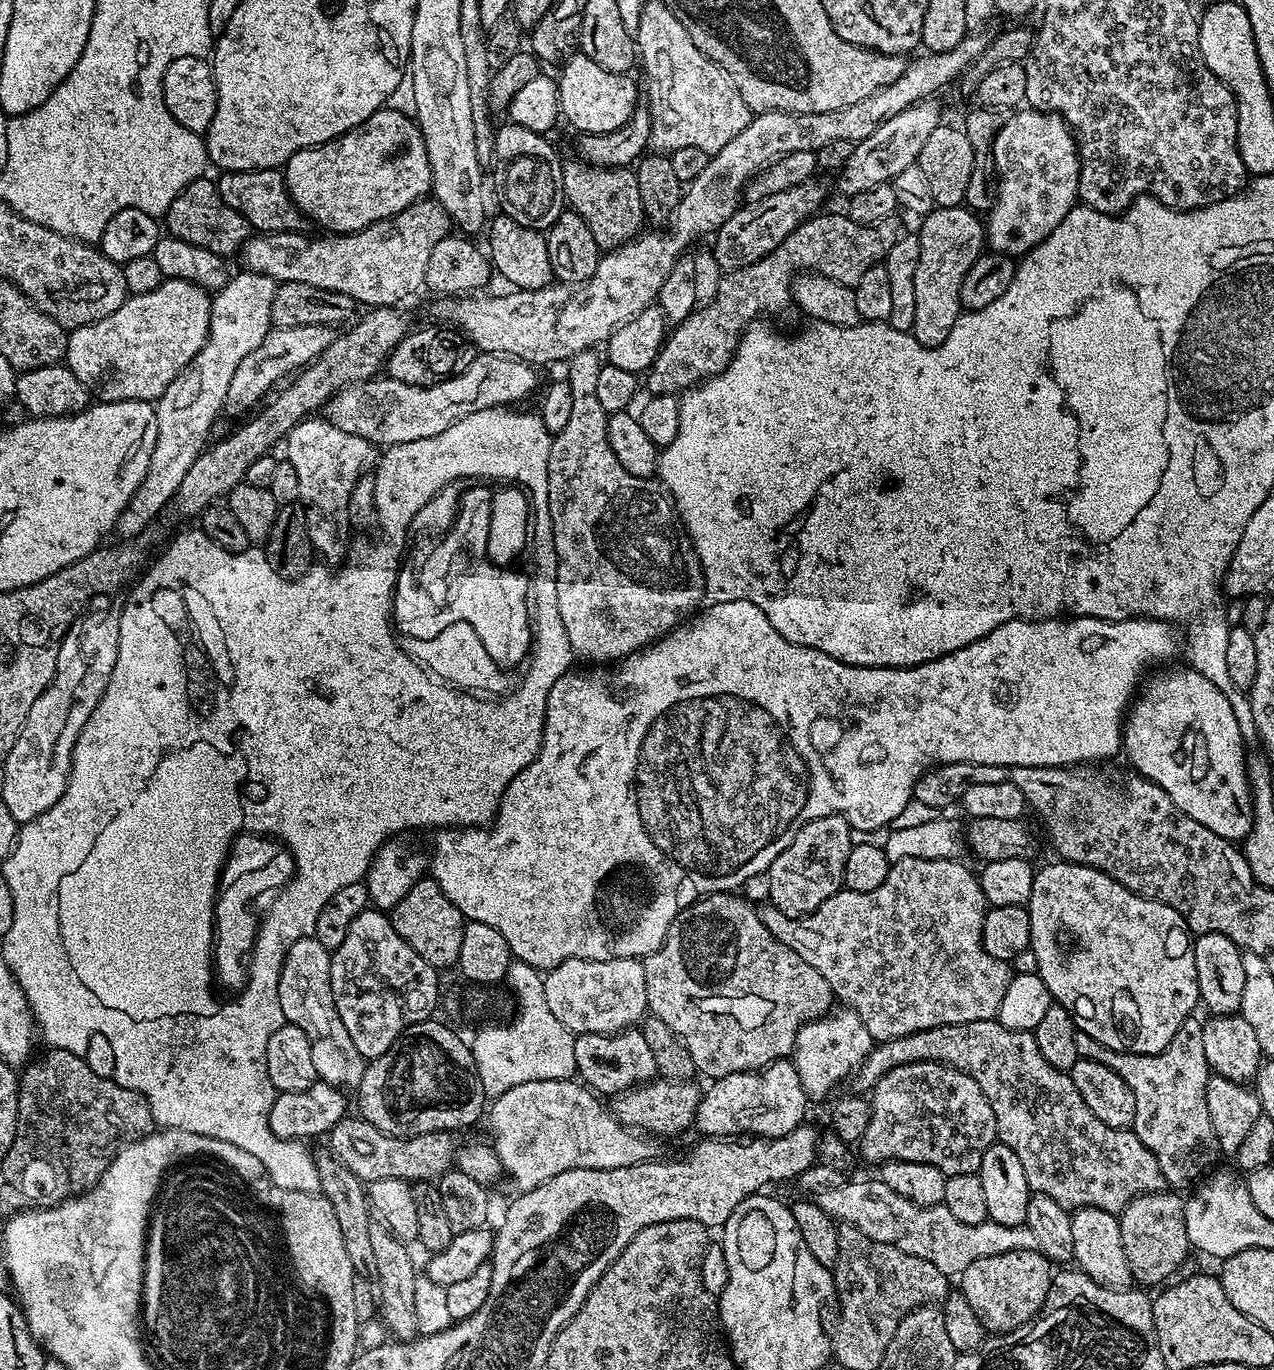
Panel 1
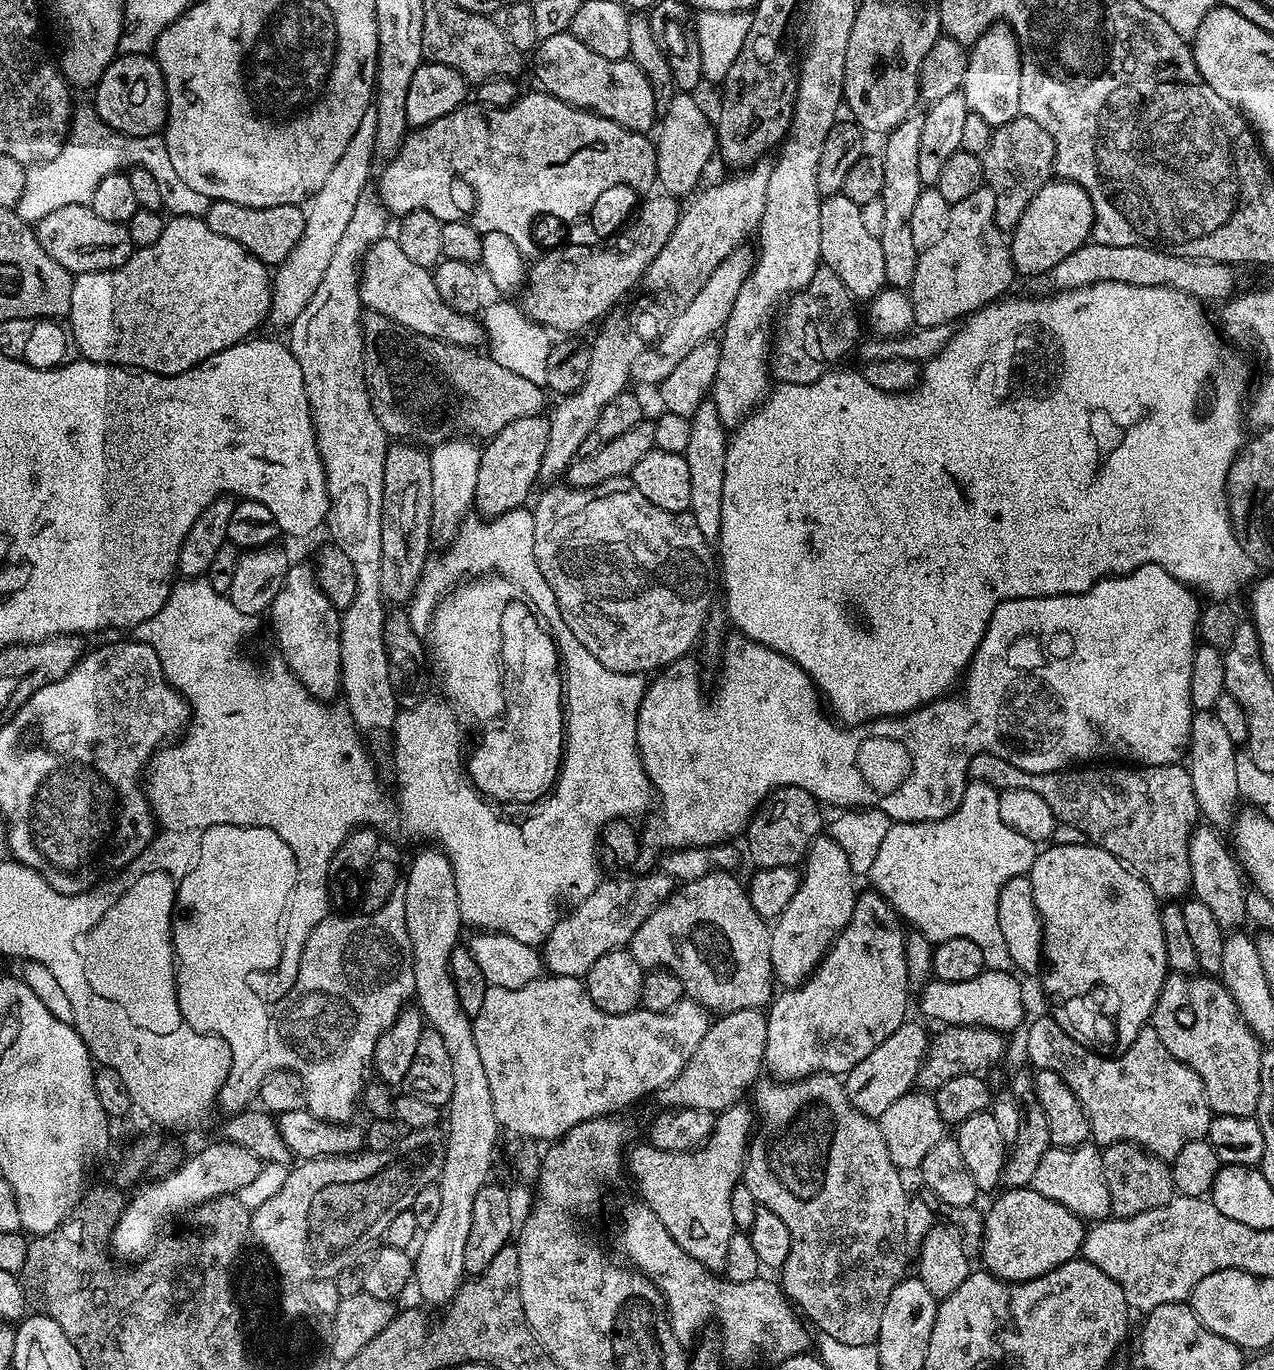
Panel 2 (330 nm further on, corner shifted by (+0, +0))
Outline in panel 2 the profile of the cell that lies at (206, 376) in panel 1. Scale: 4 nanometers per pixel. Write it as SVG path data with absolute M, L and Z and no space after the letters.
M369 110L362 118L354 138L350 138L350 146L346 146L342 158L338 158L338 163L330 169L326 182L322 182L322 190L315 192L307 201L302 238L272 276L272 305L268 307L268 320L280 328L287 329L296 321L298 314L306 310L310 298L314 298L314 290L322 286L322 274L326 274L326 266L330 266L330 258L334 258L334 246L338 246L342 239L342 230L346 230L350 223L354 206L358 206L358 198L369 187L368 175L372 172L372 160L376 156L377 130L378 118L375 111Z

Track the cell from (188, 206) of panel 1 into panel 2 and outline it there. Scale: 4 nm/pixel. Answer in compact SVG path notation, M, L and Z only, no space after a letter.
M214 200L209 203L208 213L203 220L214 230L214 234L222 234L222 238L230 238L230 242L238 242L247 252L269 266L279 266L298 246L304 233L306 212L299 204L286 206L266 206L265 208L251 208L238 206L238 202L222 202Z

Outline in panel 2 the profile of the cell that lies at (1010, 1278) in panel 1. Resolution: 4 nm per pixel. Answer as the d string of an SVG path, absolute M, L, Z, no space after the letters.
M1031 1186L1001 1191L1001 1196L983 1213L984 1238L978 1251L984 1259L983 1267L999 1280L1033 1280L1066 1262L1077 1259L1084 1247L1085 1221L1074 1215L1066 1206L1038 1194Z

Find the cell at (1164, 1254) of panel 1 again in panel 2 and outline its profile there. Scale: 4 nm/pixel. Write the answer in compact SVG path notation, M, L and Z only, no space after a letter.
M1109 1144L1101 1151L1100 1157L1102 1174L1110 1190L1113 1217L1125 1220L1134 1214L1142 1214L1146 1210L1158 1210L1158 1206L1166 1206L1166 1202L1172 1200L1174 1189L1171 1167L1156 1156L1151 1156L1140 1145Z

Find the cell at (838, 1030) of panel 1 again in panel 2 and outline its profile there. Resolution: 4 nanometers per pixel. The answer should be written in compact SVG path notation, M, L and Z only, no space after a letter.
M827 834L817 836L802 861L800 885L794 890L794 898L790 898L790 904L770 928L770 962L777 985L784 984L780 986L790 989L804 983L831 948L833 940L850 922L858 895L852 878L854 864L849 853L847 856L843 846Z

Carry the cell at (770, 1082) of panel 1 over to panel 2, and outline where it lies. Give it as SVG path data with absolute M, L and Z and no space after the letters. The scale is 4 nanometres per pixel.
M875 890L867 891L857 895L850 922L833 940L811 976L804 983L781 991L781 996L779 993L771 1001L766 1012L768 1025L764 1050L764 1068L769 1077L787 1082L817 1074L835 1077L847 1074L855 1064L862 1062L862 1058L866 1058L866 1054L870 1054L870 1050L874 1050L874 1046L882 1046L894 1030L906 1023L907 1016L904 1015L908 1012L910 991L904 953L906 932L900 929L902 924L896 909Z

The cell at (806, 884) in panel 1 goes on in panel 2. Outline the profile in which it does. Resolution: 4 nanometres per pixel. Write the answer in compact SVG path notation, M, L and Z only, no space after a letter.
M786 786L769 792L764 803L748 821L747 859L749 856L756 863L757 869L778 866L790 868L799 865L808 855L808 847L816 841L817 836L821 835L820 811L822 808L818 801L798 786Z

